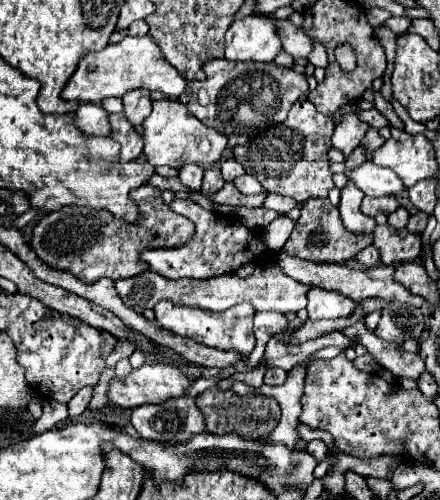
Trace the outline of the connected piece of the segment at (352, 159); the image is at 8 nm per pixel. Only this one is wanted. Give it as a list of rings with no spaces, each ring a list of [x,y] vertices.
[[[356,147],[354,151],[352,151],[352,155],[344,161],[344,165],[346,165],[346,177],[348,177],[348,171],[354,171],[360,163],[364,163],[366,161],[366,155],[364,155],[364,149],[362,147]]]

